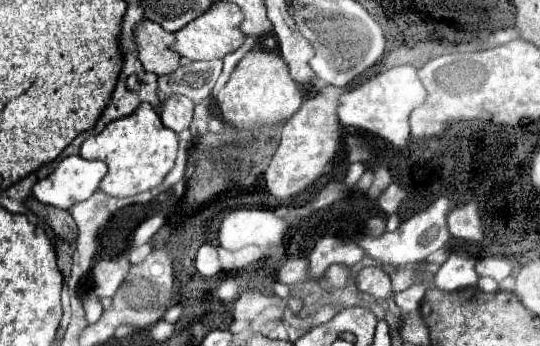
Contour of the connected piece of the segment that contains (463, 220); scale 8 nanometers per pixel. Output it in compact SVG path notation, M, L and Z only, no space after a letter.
M459 206L457 210L453 208L447 216L447 228L449 234L461 240L469 242L479 242L483 238L481 230L481 218L477 210L467 210L465 206Z

